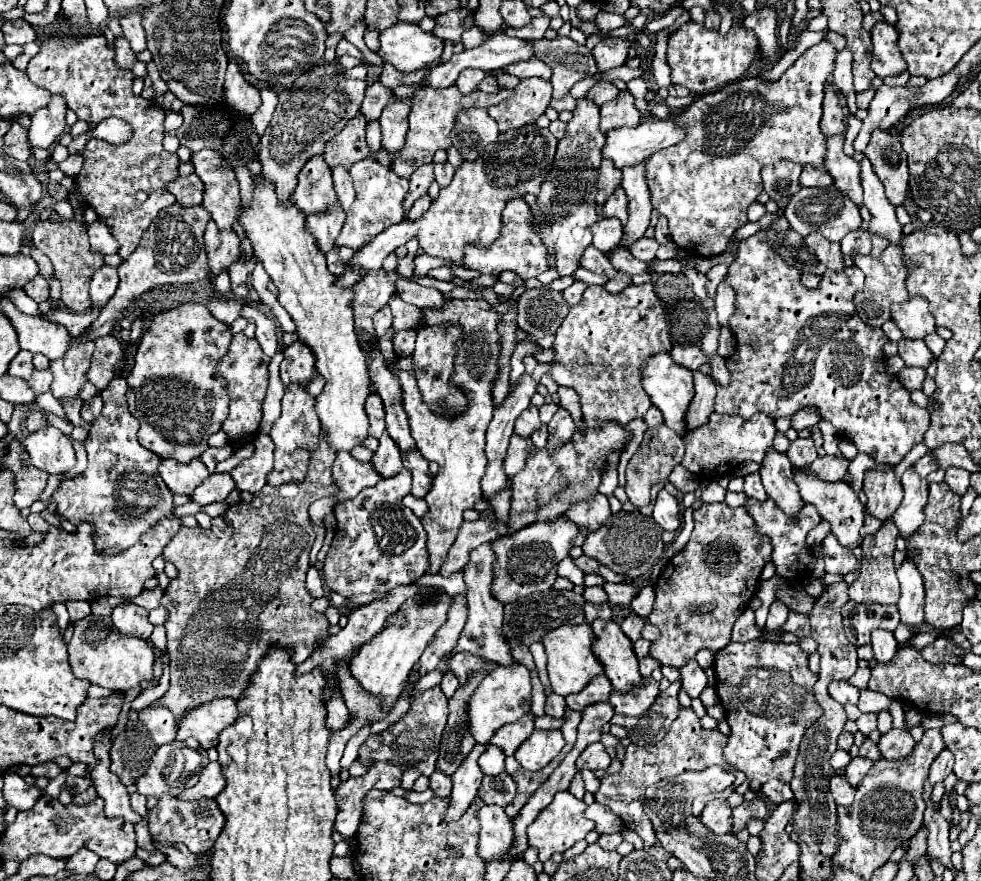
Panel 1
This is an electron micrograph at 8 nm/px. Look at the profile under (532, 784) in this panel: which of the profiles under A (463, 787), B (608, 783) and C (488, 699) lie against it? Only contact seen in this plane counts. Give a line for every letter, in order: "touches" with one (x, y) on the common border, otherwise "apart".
A: apart
B: apart
C: apart

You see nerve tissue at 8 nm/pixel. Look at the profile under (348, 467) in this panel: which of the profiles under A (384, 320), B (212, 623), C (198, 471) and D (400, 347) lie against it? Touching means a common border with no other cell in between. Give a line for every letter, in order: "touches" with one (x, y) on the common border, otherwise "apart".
A: apart
B: touches (332, 476)
C: apart
D: apart

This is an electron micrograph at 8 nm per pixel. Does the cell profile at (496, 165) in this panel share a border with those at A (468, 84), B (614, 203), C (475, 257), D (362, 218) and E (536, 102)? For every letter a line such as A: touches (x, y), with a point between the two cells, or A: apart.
A: apart
B: apart
C: touches (496, 238)
D: touches (380, 232)
E: touches (516, 128)

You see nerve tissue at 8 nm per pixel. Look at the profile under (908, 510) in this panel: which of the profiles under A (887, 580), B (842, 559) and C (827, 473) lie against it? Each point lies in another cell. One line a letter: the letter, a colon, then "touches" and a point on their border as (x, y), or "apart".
A: touches (895, 525)
B: apart
C: apart

